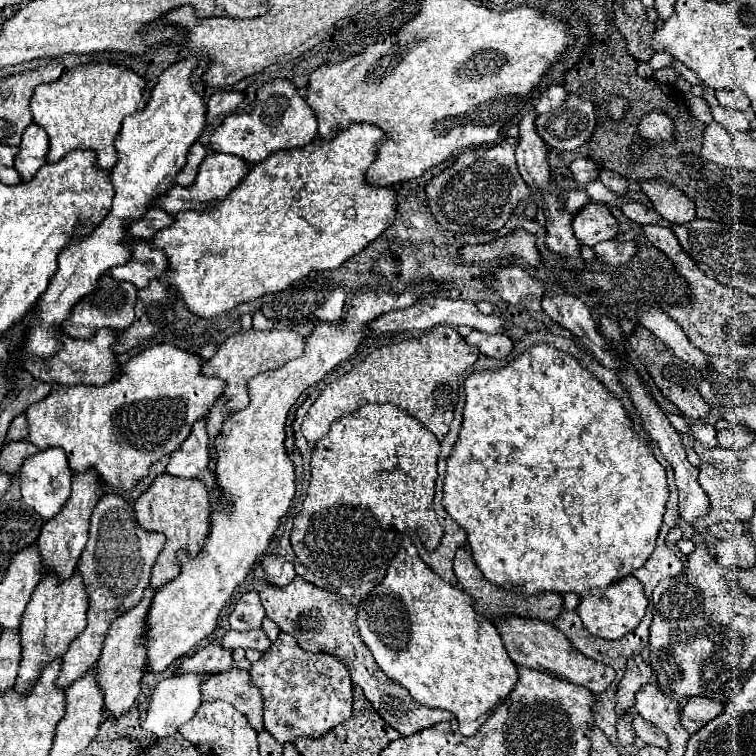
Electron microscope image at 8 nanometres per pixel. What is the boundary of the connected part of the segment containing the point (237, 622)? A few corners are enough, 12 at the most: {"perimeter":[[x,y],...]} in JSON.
{"perimeter":[[256,591],[236,603],[230,625],[236,631],[260,629],[264,607]]}

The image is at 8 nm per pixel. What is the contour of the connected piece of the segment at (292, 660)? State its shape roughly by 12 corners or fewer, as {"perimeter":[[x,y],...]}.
{"perimeter":[[280,633],[248,673],[282,745],[352,715],[334,655]]}

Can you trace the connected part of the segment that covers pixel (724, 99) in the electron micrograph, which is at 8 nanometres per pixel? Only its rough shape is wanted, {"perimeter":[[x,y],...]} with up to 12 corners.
{"perimeter":[[734,89],[716,91],[722,107],[746,111],[750,107],[746,93]]}

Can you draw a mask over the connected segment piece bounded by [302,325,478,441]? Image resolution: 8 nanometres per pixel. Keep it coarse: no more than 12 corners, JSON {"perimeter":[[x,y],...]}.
{"perimeter":[[448,325],[378,347],[324,387],[302,433],[320,441],[366,403],[440,439],[478,349]]}

